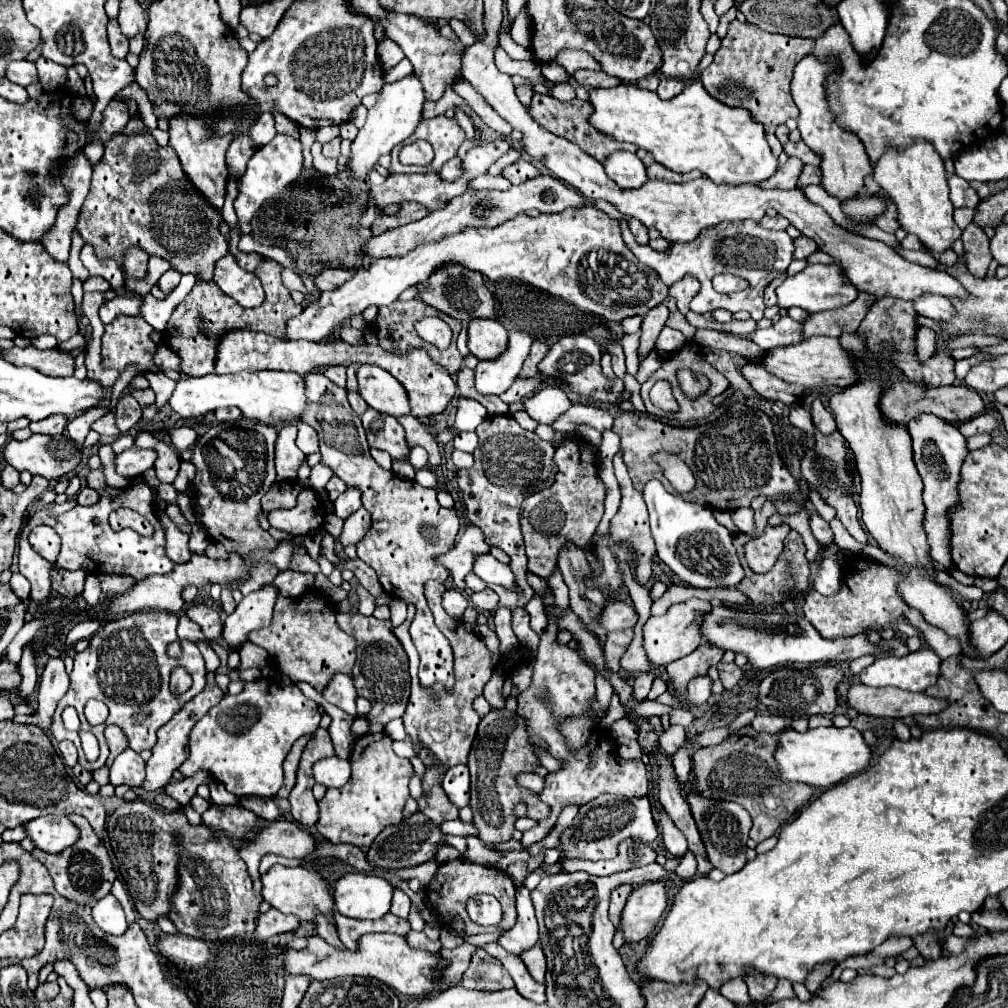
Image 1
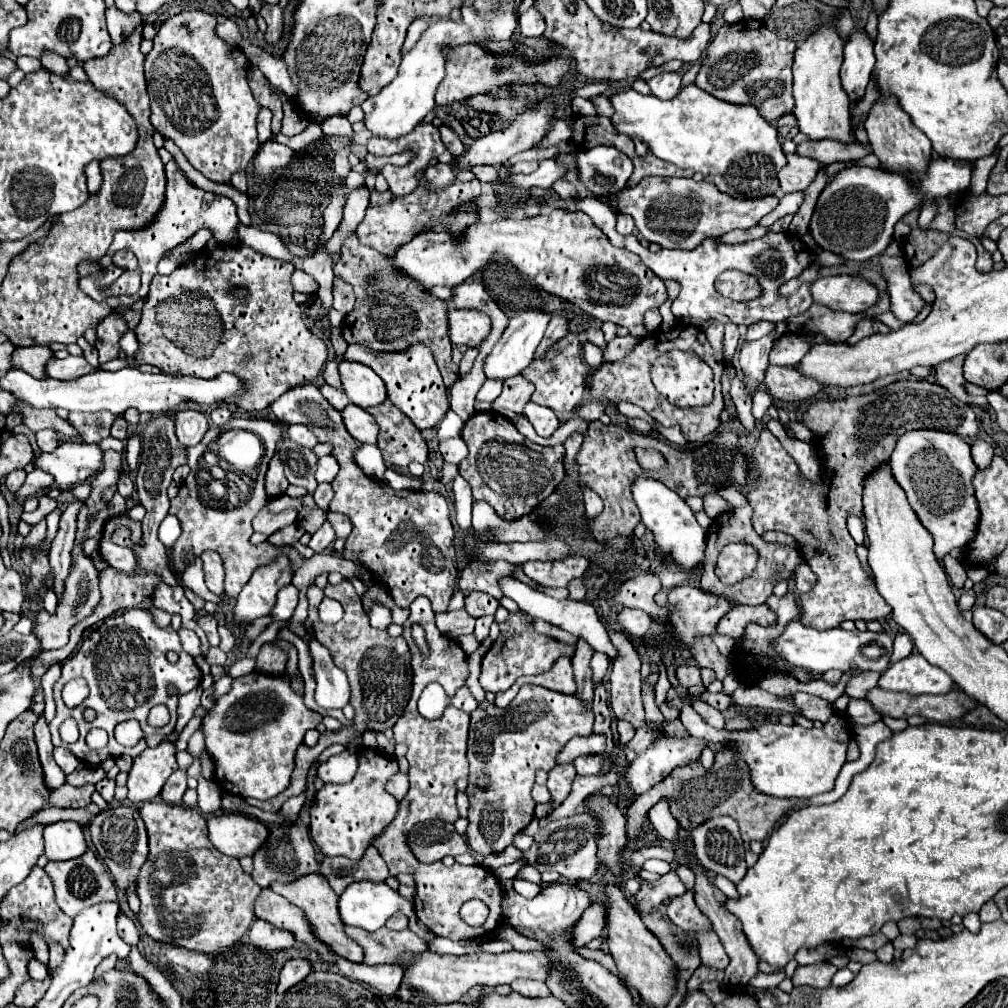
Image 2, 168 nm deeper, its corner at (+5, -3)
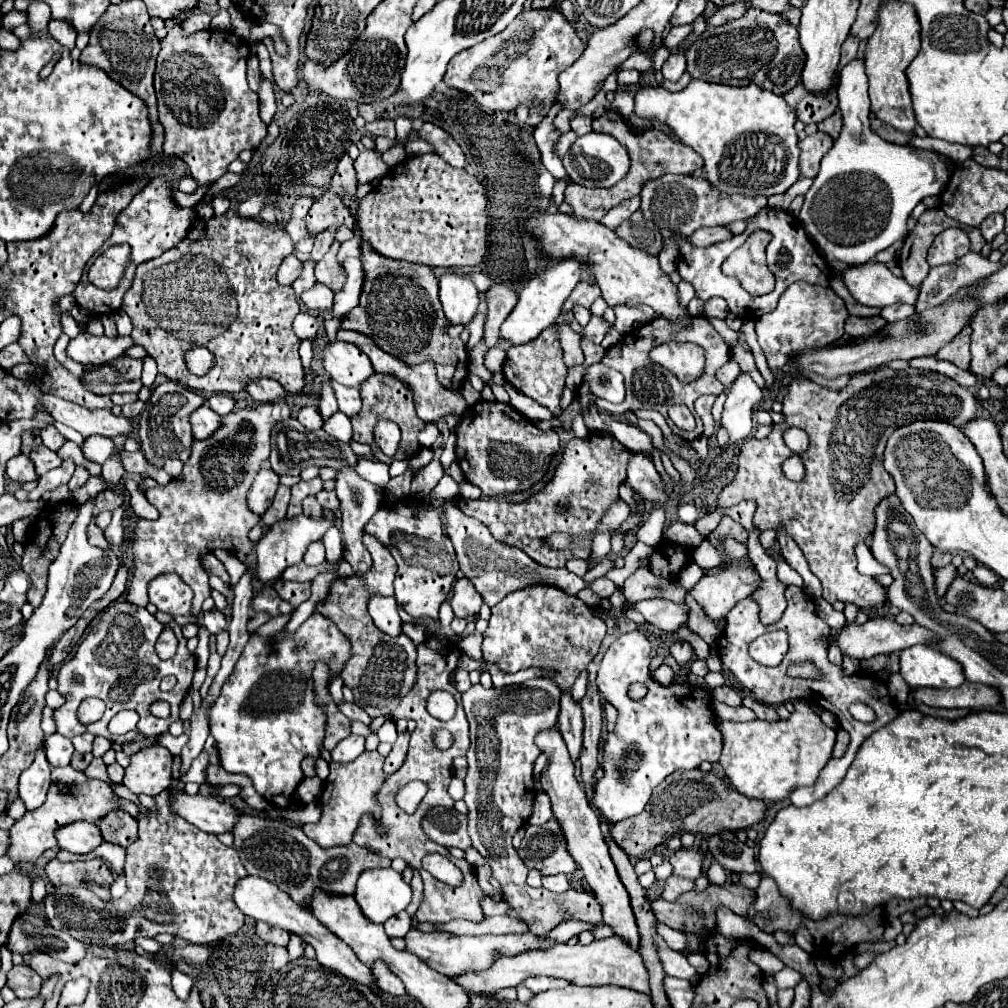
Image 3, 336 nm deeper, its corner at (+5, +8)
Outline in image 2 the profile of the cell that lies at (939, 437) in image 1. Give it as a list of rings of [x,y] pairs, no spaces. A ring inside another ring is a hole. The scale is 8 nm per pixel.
[[[939,430],[907,432],[897,440],[891,454],[891,474],[905,490],[921,524],[933,536],[933,554],[939,560],[953,548],[967,546],[973,540],[979,524],[979,506],[971,480],[977,474],[977,466],[971,458],[971,448],[963,438]]]

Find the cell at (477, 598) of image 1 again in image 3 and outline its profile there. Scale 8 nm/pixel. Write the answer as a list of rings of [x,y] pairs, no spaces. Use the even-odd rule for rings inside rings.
[[[461,577],[461,579],[457,579],[457,583],[453,587],[451,605],[453,605],[453,613],[457,617],[465,619],[469,615],[479,613],[479,609],[483,605],[483,597],[481,597],[481,593],[477,593],[475,585],[467,577]]]

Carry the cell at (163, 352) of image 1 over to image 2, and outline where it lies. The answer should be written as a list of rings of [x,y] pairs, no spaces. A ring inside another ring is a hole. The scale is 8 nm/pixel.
[[[127,330],[127,332],[121,336],[121,348],[125,350],[125,354],[127,354],[129,358],[137,352],[139,342],[137,342],[137,338],[133,336],[133,330]]]

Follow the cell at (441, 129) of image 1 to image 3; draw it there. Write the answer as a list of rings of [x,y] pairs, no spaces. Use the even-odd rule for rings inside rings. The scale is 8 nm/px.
[[[377,119],[377,121],[371,121],[371,123],[365,125],[365,129],[367,129],[371,135],[379,135],[379,137],[397,137],[395,121],[393,121],[393,119]]]

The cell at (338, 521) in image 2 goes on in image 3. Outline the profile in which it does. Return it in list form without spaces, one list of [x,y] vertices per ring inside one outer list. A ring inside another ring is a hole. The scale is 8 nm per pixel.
[[[323,489],[315,497],[317,497],[317,501],[321,503],[323,509],[329,509],[329,511],[337,511],[339,509],[339,501],[337,501],[337,495],[333,491],[325,491]]]

